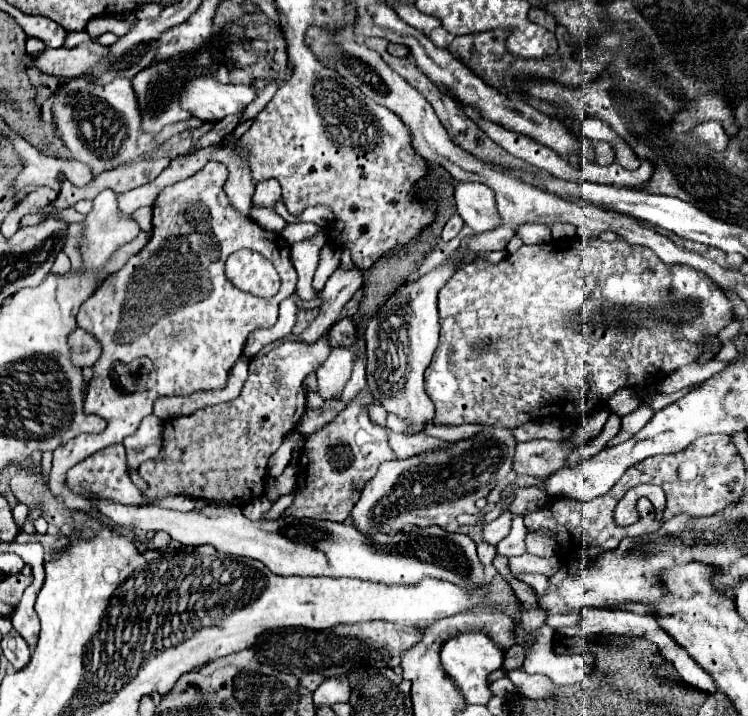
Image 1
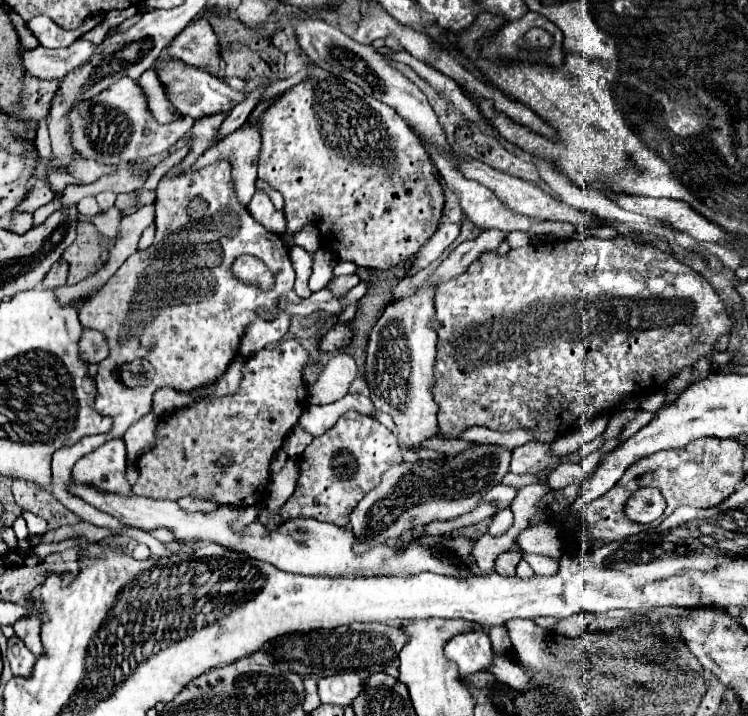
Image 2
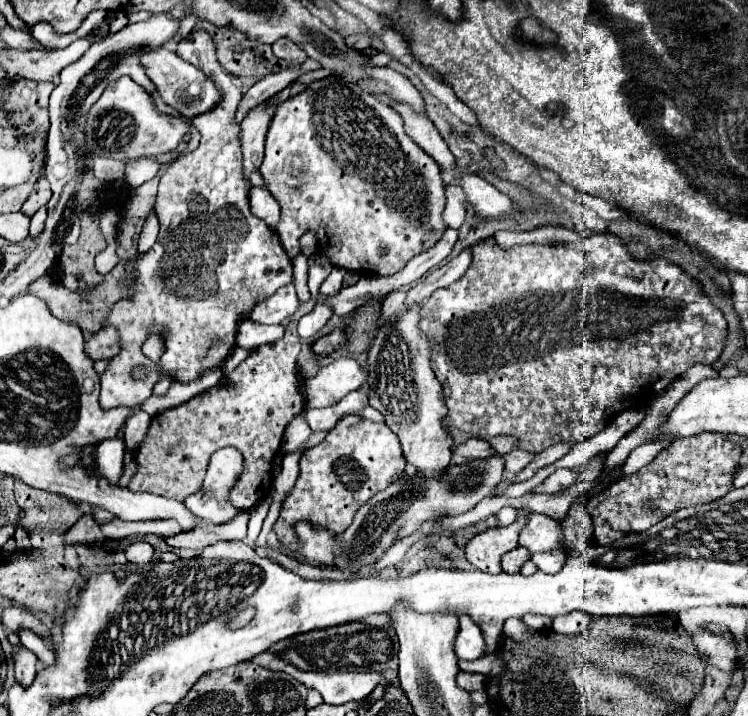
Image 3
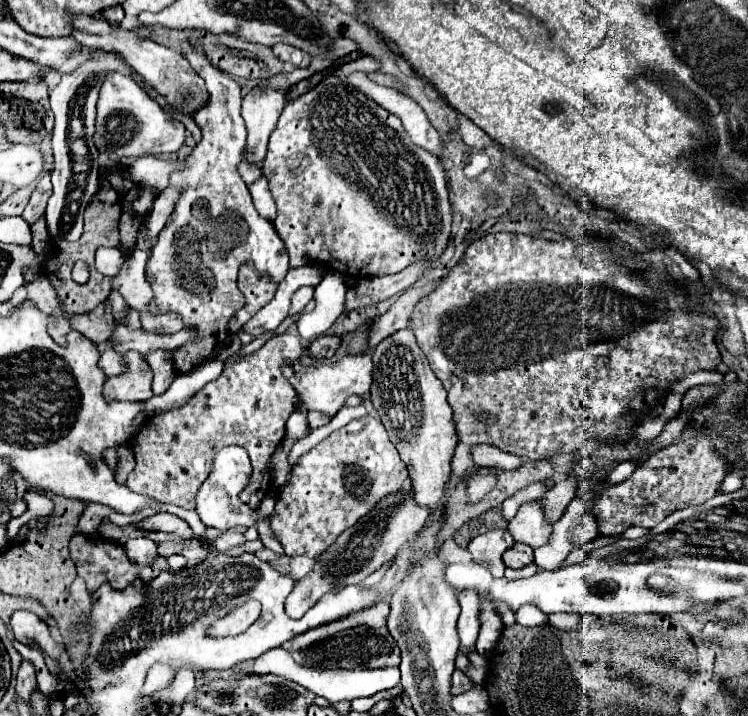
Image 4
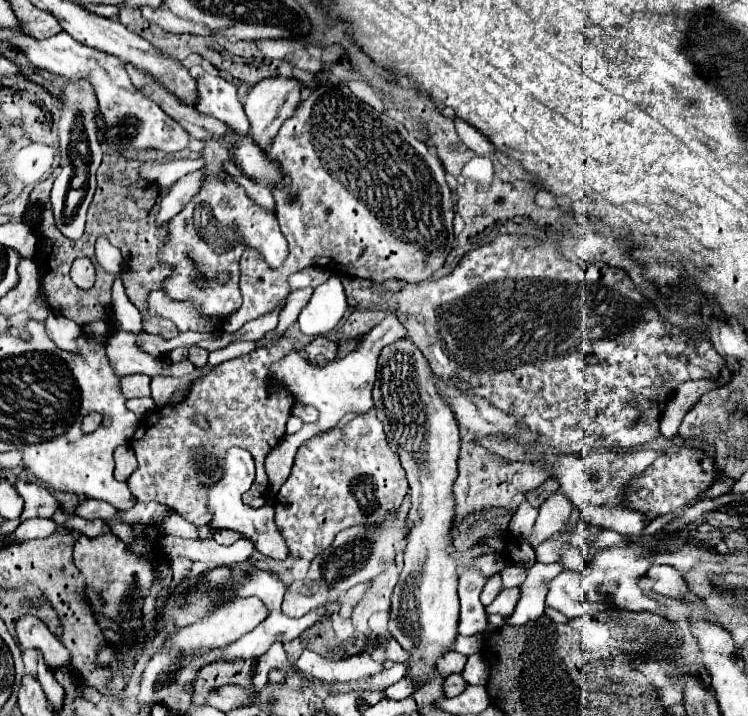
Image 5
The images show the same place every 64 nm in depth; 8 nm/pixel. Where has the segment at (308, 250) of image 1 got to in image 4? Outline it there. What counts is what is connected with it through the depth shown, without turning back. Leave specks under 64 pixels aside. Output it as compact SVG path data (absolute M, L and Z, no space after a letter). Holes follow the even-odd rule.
M302 286L302 288L298 288L298 290L296 290L296 294L292 296L292 310L290 310L290 314L300 312L300 310L310 302L310 298L313 298L313 294L313 287Z

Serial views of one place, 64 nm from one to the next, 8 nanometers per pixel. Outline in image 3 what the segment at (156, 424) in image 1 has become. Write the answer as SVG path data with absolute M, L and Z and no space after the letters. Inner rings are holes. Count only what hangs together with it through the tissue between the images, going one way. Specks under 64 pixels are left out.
M138 412L136 416L132 416L126 426L124 426L124 436L130 436L130 440L126 438L126 446L130 448L130 452L134 452L138 448L138 444L144 442L144 438L148 436L148 428L150 428L152 416L146 412Z

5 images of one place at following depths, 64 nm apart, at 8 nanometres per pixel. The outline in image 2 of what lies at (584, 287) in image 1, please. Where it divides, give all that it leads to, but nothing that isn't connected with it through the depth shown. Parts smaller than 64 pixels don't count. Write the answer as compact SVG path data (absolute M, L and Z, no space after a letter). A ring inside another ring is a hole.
M616 236L612 240L600 238L584 238L584 240L544 240L538 244L528 244L524 248L510 250L506 256L498 256L496 252L486 252L480 260L474 260L468 270L446 284L438 286L436 298L436 322L434 328L438 332L438 356L434 362L434 384L432 396L438 404L438 428L444 438L456 438L468 426L486 426L490 430L516 430L516 428L534 428L536 440L554 442L558 436L564 436L572 430L582 428L594 416L612 414L622 396L648 396L654 390L662 388L670 376L674 376L680 368L692 366L700 356L712 354L712 346L718 336L730 332L732 320L726 314L726 304L714 292L712 284L704 280L698 272L682 272L672 280L672 256L664 256L656 252L656 248L648 244L638 244L626 236Z

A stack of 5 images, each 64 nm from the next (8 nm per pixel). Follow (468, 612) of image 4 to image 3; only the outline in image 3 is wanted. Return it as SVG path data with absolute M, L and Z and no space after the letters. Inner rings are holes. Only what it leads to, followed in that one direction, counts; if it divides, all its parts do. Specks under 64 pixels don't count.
M460 616L460 632L454 642L454 654L458 660L474 662L486 654L486 642L482 630L466 616Z

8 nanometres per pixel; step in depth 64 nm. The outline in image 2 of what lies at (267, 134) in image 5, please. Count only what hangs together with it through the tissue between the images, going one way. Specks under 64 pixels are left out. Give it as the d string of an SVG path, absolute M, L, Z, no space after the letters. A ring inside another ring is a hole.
M256 124L252 126L242 126L238 128L234 134L226 136L224 140L220 140L218 144L210 146L198 160L196 164L192 166L192 172L196 168L202 168L206 164L212 164L216 160L228 160L230 166L232 166L232 188L234 188L234 194L238 198L238 202L246 208L248 202L252 200L254 192L258 190L256 188L256 156L258 156L258 150L260 150L260 134L256 132Z

